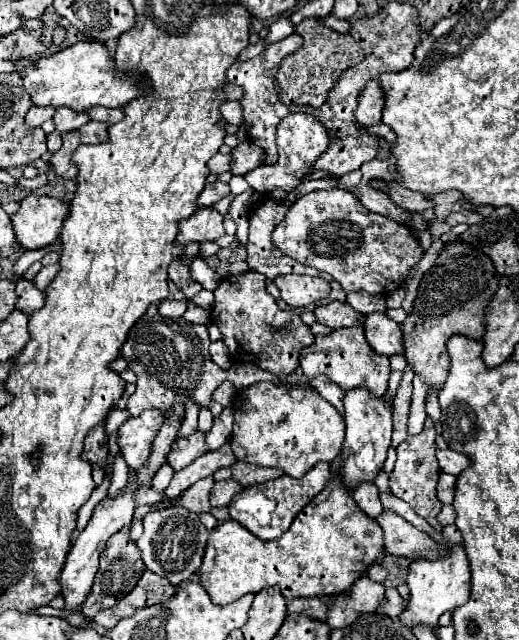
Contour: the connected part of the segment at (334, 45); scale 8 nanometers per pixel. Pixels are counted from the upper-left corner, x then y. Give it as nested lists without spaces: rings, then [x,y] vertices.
[[[307,17],[303,19],[297,27],[295,33],[303,37],[303,45],[287,55],[275,75],[275,85],[279,87],[281,103],[285,105],[309,105],[309,107],[321,107],[327,99],[329,89],[337,81],[337,77],[347,69],[357,65],[363,59],[363,51],[355,43],[355,39],[347,33],[341,35],[333,29],[325,29],[317,17]]]

